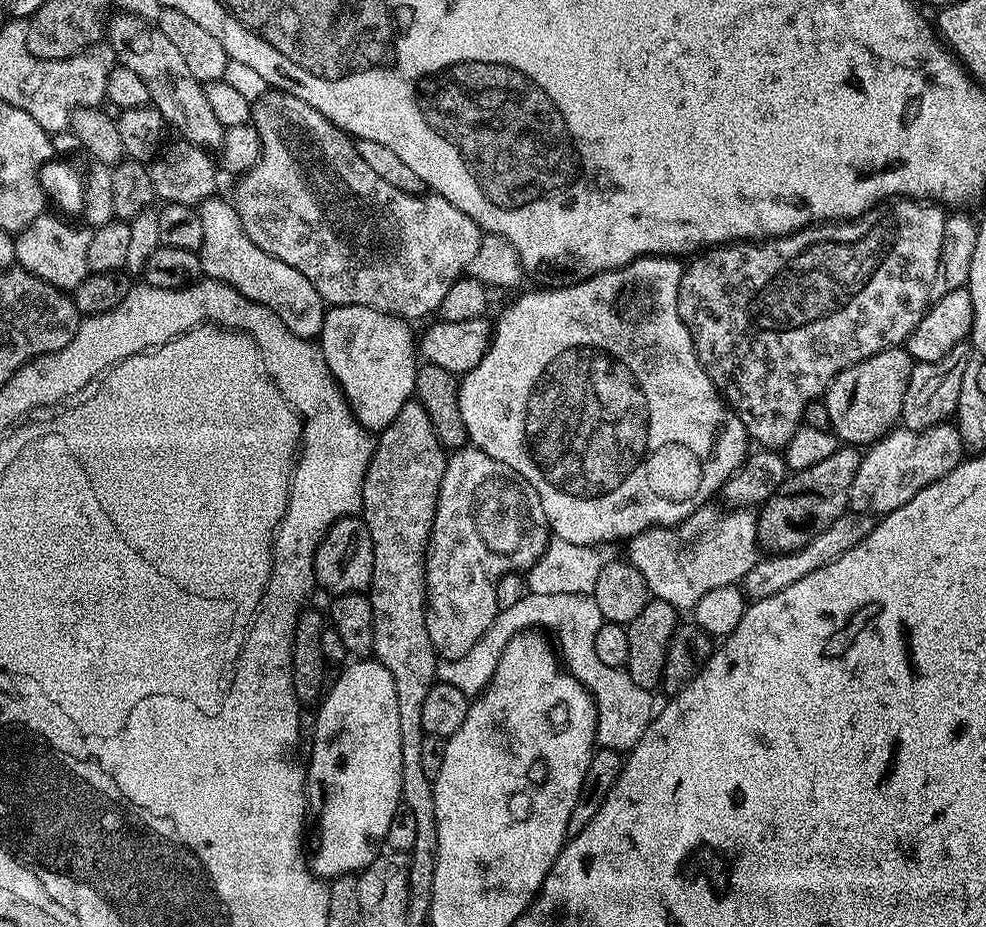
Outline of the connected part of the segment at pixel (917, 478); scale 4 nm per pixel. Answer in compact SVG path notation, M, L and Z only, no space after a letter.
M955 423L935 424L921 432L897 427L863 453L860 469L850 486L849 509L873 518L898 510L930 482L938 482L965 459L966 449Z

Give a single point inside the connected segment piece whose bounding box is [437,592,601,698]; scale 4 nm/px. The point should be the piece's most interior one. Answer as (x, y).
(567, 617)

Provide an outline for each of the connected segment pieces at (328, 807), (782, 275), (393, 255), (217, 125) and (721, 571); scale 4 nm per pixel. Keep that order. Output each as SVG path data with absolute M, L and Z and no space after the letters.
M360 658L352 663L341 671L338 682L319 701L312 752L306 756L306 808L311 813L306 859L320 878L352 876L368 868L385 847L390 818L402 807L402 738L398 738L394 678L375 658Z
M893 198L876 205L869 212L863 212L861 216L855 216L852 220L817 222L807 228L801 228L798 232L792 232L789 236L774 236L771 240L759 242L733 242L709 248L701 251L691 261L692 265L689 263L685 267L678 288L678 314L682 322L686 322L686 330L690 330L694 350L706 374L714 382L714 386L720 391L728 407L744 423L744 429L748 431L749 437L759 447L783 450L790 442L790 438L794 438L794 434L801 428L806 406L823 397L828 391L830 382L839 372L882 350L899 348L907 341L908 336L930 307L934 274L938 274L938 258L942 254L945 219L945 209L935 202Z
M269 90L265 96L258 98L252 104L252 118L250 121L256 129L260 139L260 160L249 172L243 173L236 184L236 213L254 246L266 250L274 258L286 262L286 266L294 266L298 274L310 278L314 290L324 299L325 305L345 304L346 306L370 306L370 310L382 310L391 316L400 316L409 322L417 322L423 316L428 316L437 311L446 298L446 290L454 286L454 282L468 272L470 262L474 262L474 254L478 254L478 246L482 239L482 229L476 225L474 218L462 214L458 206L446 202L446 198L436 196L435 199L427 200L427 195L406 194L402 190L397 190L395 186L390 186L383 178L378 178L374 170L370 170L370 165L362 159L362 154L358 154L353 139L344 129L334 126L314 106L302 102L302 98L294 98L294 94L279 90Z
M120 12L109 19L106 40L116 51L117 61L123 67L134 70L134 74L146 82L151 107L160 112L165 125L171 130L173 128L177 137L189 140L205 150L219 149L226 130L222 122L218 122L210 102L206 102L204 85L198 78L194 78L178 46L174 46L174 42L162 34L159 26L131 16L129 12Z
M723 507L699 508L694 514L686 517L681 524L669 524L659 528L647 528L627 541L629 564L646 578L649 593L655 599L674 606L677 610L695 608L702 594L710 594L710 590L718 590L718 586L739 585L745 574L762 558L760 539L758 538L757 513L746 508L725 510Z

